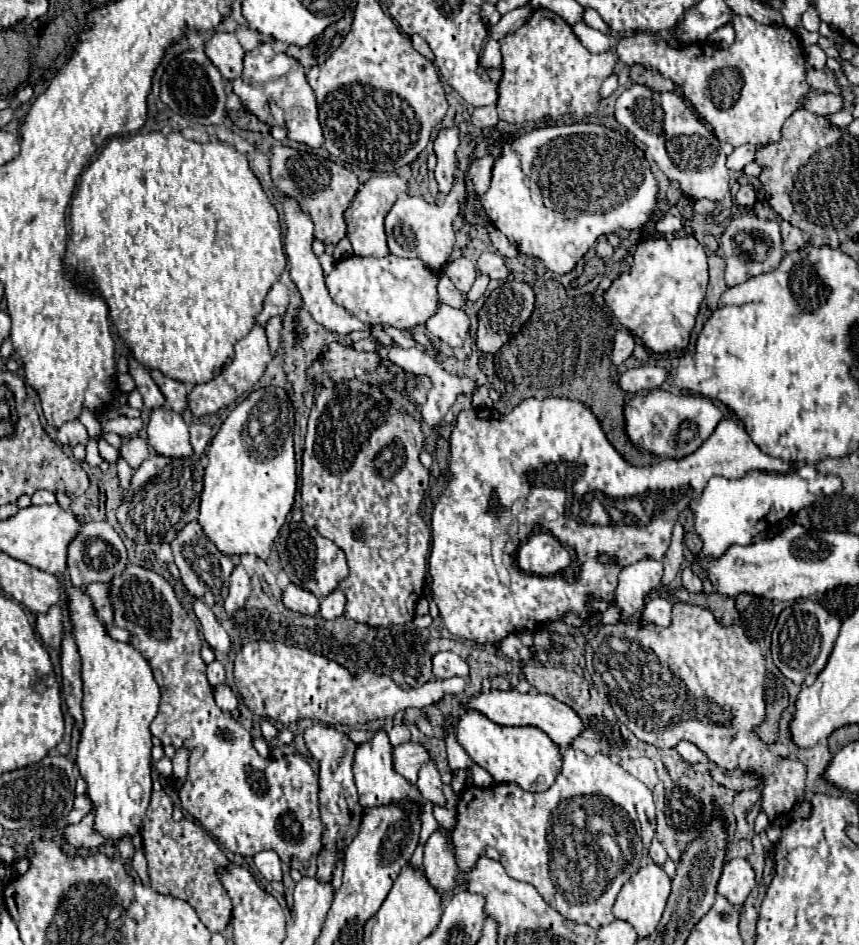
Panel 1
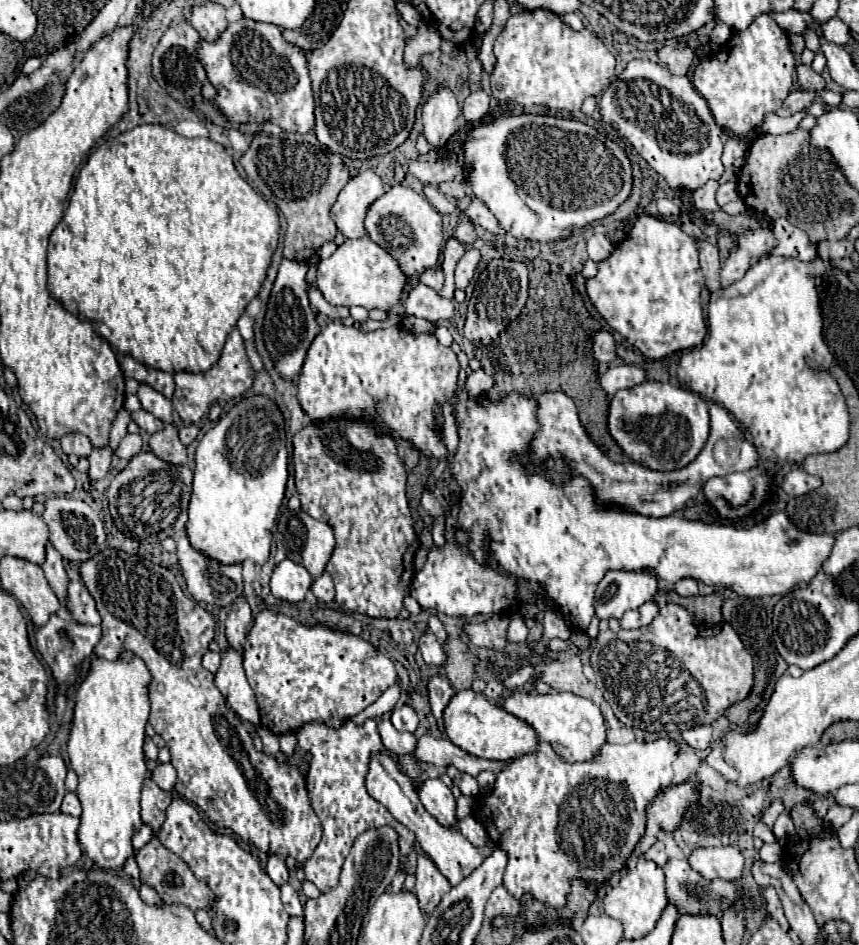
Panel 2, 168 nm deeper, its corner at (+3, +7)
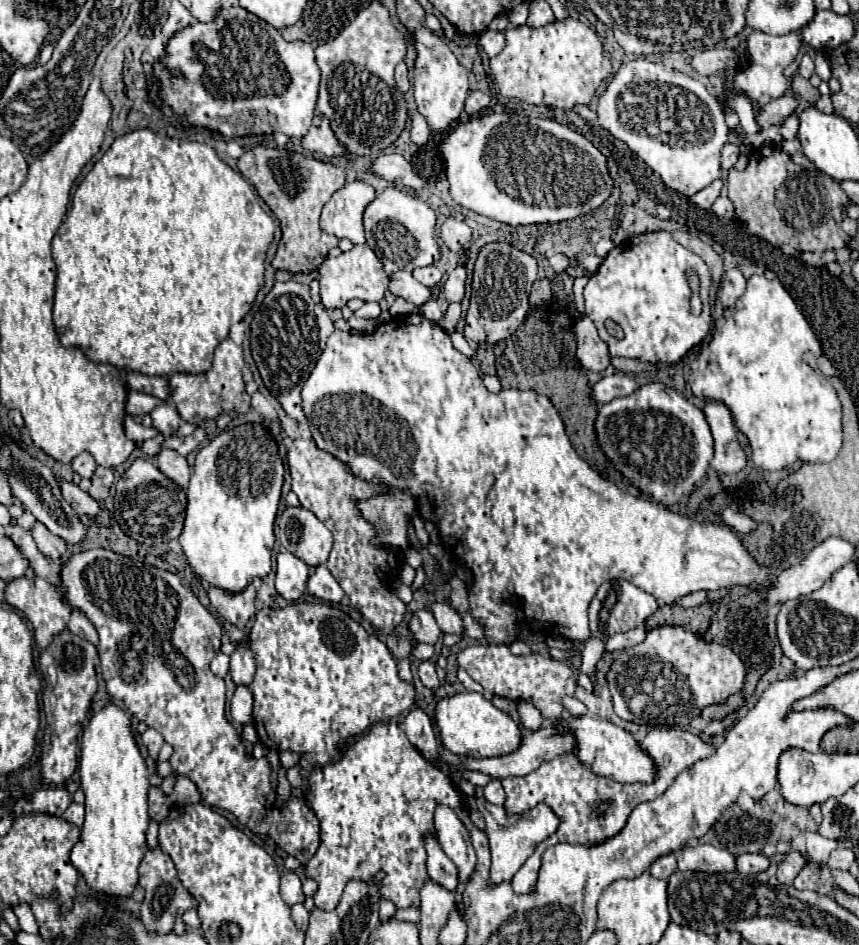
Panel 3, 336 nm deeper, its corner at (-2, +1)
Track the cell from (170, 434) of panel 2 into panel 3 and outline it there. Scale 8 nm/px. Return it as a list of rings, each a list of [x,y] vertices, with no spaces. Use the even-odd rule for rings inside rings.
[[[161,449],[157,455],[157,467],[163,471],[163,475],[167,475],[173,483],[177,483],[179,487],[187,487],[189,483],[189,475],[191,469],[187,465],[187,459],[181,457],[177,451],[171,449]]]

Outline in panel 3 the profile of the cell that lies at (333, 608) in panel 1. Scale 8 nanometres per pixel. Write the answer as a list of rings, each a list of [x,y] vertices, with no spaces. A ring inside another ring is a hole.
[[[325,565],[311,569],[307,589],[313,597],[317,597],[321,601],[329,601],[329,603],[339,603],[345,597],[343,589],[339,587],[339,583],[335,581],[335,577],[331,575],[331,571]]]

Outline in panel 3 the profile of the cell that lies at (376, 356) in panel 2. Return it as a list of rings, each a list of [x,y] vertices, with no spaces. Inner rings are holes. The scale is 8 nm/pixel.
[[[409,313],[409,315],[397,315],[389,319],[387,323],[381,323],[373,333],[343,333],[335,329],[335,333],[329,337],[327,347],[323,349],[315,369],[311,371],[309,379],[303,385],[301,391],[303,399],[303,411],[309,421],[313,441],[321,451],[327,451],[335,455],[351,475],[371,481],[371,483],[387,483],[391,489],[409,491],[419,505],[419,513],[425,521],[431,521],[435,529],[441,535],[443,549],[449,553],[451,559],[459,559],[471,573],[473,583],[469,587],[469,605],[473,619],[483,627],[485,641],[489,645],[511,645],[515,641],[513,627],[521,623],[531,623],[535,629],[543,631],[545,635],[563,637],[563,639],[577,639],[587,641],[589,637],[589,619],[587,619],[587,607],[599,589],[601,583],[611,579],[627,579],[635,587],[647,591],[657,599],[659,605],[673,605],[687,593],[695,591],[713,591],[721,587],[733,587],[733,585],[749,585],[751,589],[757,589],[763,585],[763,581],[771,583],[771,577],[779,567],[779,563],[771,563],[769,567],[759,567],[755,559],[747,553],[735,531],[731,531],[725,525],[713,525],[705,521],[691,521],[689,517],[683,517],[679,513],[669,511],[661,503],[647,501],[641,495],[631,495],[621,491],[615,483],[603,479],[597,471],[593,471],[587,461],[583,461],[575,449],[569,443],[569,437],[565,433],[563,421],[549,401],[549,397],[539,395],[535,391],[517,391],[517,389],[501,389],[499,393],[487,391],[487,387],[481,381],[479,371],[471,363],[469,357],[459,353],[451,345],[451,337],[433,321],[425,319],[421,313]],[[509,595],[517,595],[521,605],[509,607]]]

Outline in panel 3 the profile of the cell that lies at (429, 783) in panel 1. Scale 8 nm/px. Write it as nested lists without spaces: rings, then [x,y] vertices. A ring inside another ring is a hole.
[[[439,805],[435,811],[435,829],[437,829],[437,841],[441,843],[441,849],[457,865],[459,883],[469,881],[477,861],[469,831],[465,829],[457,813],[443,805]]]

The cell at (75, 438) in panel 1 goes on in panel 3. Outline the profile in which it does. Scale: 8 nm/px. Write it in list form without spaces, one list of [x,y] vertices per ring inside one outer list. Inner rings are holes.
[[[81,453],[81,455],[77,455],[75,461],[73,461],[73,471],[79,473],[81,477],[91,479],[91,475],[95,473],[95,469],[97,469],[97,463],[95,463],[95,459],[91,457],[91,453]]]

